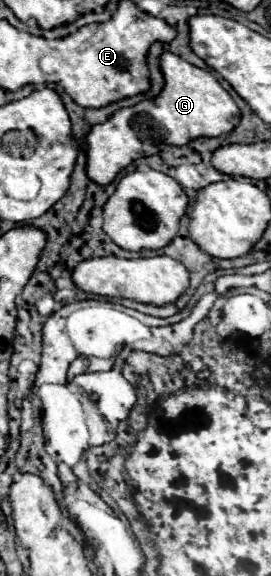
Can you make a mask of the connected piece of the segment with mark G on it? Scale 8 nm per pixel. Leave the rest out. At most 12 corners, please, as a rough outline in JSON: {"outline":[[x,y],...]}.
{"outline":[[165,52],[165,88],[87,134],[87,176],[111,184],[161,148],[229,134],[219,80]]}

